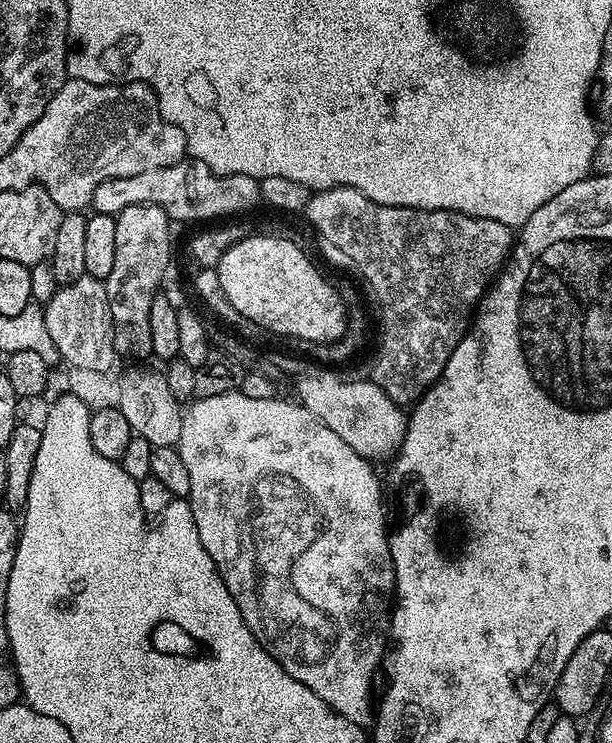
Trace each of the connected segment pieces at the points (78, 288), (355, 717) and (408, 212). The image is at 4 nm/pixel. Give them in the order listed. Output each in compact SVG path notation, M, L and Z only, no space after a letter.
M85 274L82 278L78 278L72 284L66 284L60 287L57 287L54 298L50 298L47 304L43 305L43 312L46 322L46 330L49 332L50 338L53 339L54 346L57 348L57 354L59 359L65 364L68 363L69 369L78 369L78 370L96 370L107 372L112 368L111 364L118 360L116 351L114 350L114 334L112 333L112 319L110 318L110 306L108 305L108 295L104 289L104 281L96 280L93 276Z
M237 390L210 398L206 401L206 408L208 428L185 426L178 443L182 462L186 462L186 471L190 473L190 494L186 499L192 505L194 526L198 526L198 538L202 538L206 554L210 554L222 582L226 582L230 598L238 602L238 610L246 626L250 626L256 641L280 663L282 670L286 670L290 678L298 678L302 686L310 686L310 690L314 690L322 702L342 714L342 718L361 726L371 725L374 719L372 679L379 668L381 671L390 644L390 613L394 607L396 590L394 562L388 549L390 528L384 525L384 496L380 493L380 480L372 469L375 467L366 457L350 450L350 446L346 446L346 442L342 442L342 438L338 438L330 426L322 426L322 422L318 422L318 418L314 418L314 414L310 414L310 410L306 410L295 399L246 398L246 394Z
M328 188L324 192L316 192L309 195L306 217L364 275L366 283L372 287L376 300L380 303L380 328L384 333L380 336L380 349L376 352L376 361L372 364L370 378L376 383L386 395L401 406L411 405L420 399L425 391L432 387L440 379L446 362L450 362L450 354L454 354L454 346L462 342L462 338L468 333L469 327L474 319L474 313L484 297L484 293L492 287L497 276L500 275L513 247L514 232L507 228L502 222L494 222L490 218L474 218L457 212L446 210L422 210L421 208L403 208L402 206L382 206L366 194L362 194L353 188Z

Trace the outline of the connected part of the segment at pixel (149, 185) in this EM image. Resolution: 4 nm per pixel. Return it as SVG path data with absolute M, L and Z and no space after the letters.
M185 158L162 170L146 170L146 174L130 174L130 178L106 178L106 182L101 182L98 190L94 190L90 208L93 213L101 212L116 217L122 210L126 210L126 206L139 204L153 204L166 210L168 219L173 222L216 222L220 220L219 216L232 218L236 216L235 212L252 212L256 207L261 207L260 181L246 174L219 176L210 170L210 166L206 166L206 162Z

